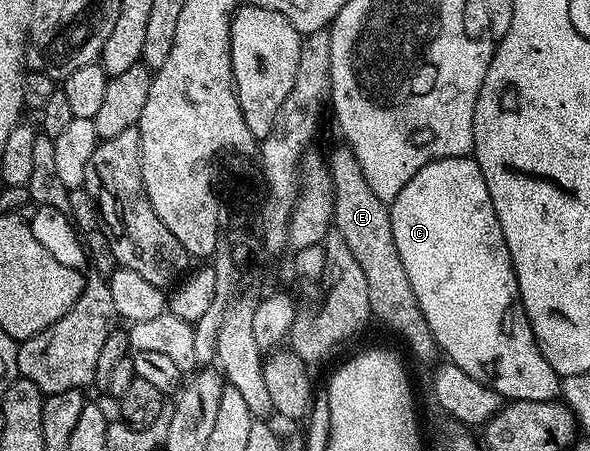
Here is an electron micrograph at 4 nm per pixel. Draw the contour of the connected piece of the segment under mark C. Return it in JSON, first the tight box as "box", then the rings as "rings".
{"box":[389,156,561,401],"rings":[[[454,156],[453,158],[441,158],[421,166],[409,182],[405,182],[405,190],[397,194],[395,201],[389,205],[391,210],[391,225],[393,226],[393,242],[397,242],[397,254],[401,254],[401,262],[405,266],[405,274],[409,274],[409,282],[413,286],[413,294],[417,294],[417,302],[421,306],[421,314],[425,314],[425,322],[429,322],[429,330],[433,334],[436,345],[444,352],[446,359],[456,364],[469,378],[477,378],[485,386],[489,386],[501,398],[512,400],[541,400],[554,401],[561,392],[561,377],[558,372],[549,366],[545,354],[535,341],[533,330],[529,326],[529,320],[523,309],[523,303],[519,297],[519,283],[513,270],[513,262],[509,254],[509,246],[503,237],[501,222],[497,222],[497,210],[493,210],[493,198],[489,198],[489,186],[485,186],[485,178],[477,166],[477,162],[471,156]]]}

